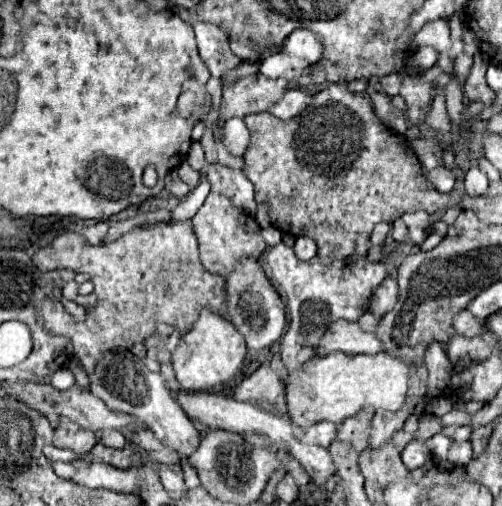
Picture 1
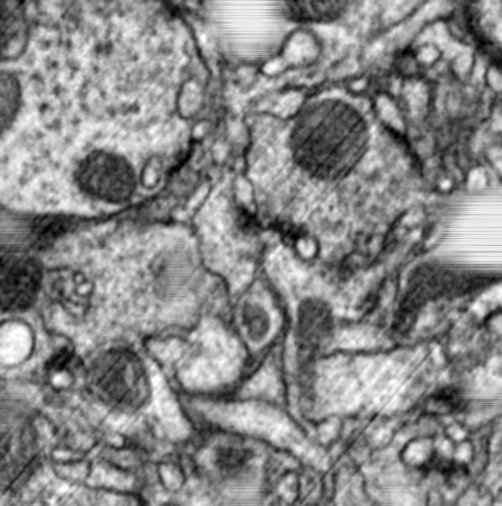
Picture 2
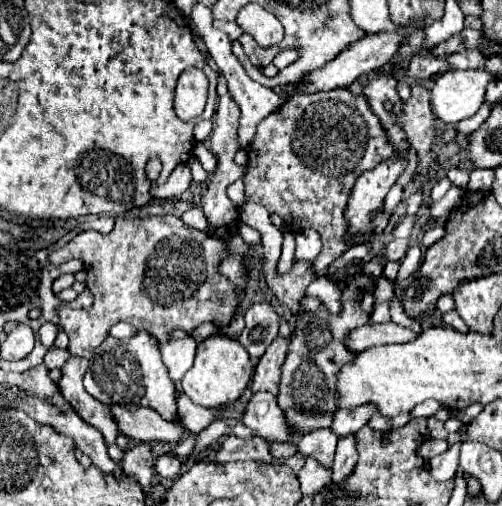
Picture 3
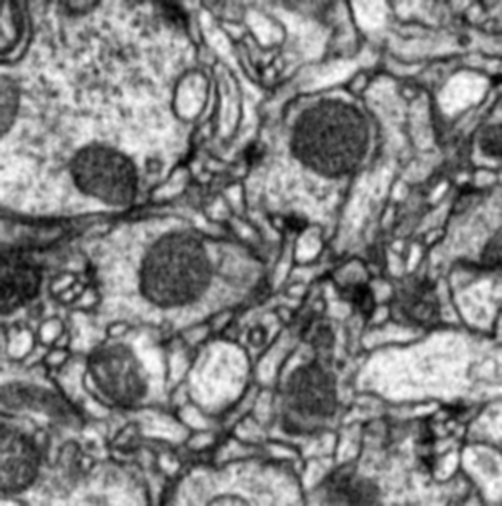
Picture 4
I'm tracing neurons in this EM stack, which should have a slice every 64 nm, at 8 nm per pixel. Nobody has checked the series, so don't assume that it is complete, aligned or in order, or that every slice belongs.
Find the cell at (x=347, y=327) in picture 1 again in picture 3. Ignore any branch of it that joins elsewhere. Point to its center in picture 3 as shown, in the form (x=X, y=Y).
(x=369, y=336)

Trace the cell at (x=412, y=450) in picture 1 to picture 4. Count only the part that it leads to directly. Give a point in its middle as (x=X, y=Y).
(x=442, y=446)

